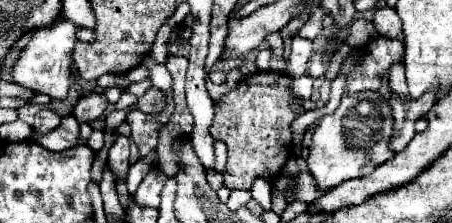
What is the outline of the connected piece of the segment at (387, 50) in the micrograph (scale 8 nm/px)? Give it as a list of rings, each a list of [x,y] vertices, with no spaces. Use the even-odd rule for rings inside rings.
[[[378,36],[362,50],[352,50],[342,64],[348,92],[378,90],[382,86],[382,76],[388,74],[390,66],[398,58],[402,58],[402,54],[404,54],[402,42],[384,36]],[[354,56],[358,58],[358,62],[354,62]]]

